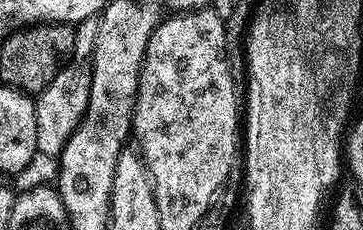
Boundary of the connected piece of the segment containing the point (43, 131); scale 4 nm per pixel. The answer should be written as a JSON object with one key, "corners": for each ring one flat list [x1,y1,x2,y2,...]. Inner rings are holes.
{"corners":[[89,18,77,23,74,31,73,58,63,65,58,75,37,95,34,111,36,112,36,144,38,154,47,154,51,160,61,155,64,144,76,132,84,112,88,108,88,96,92,88,92,65,88,61,94,57,94,41,98,31,98,18]]}

